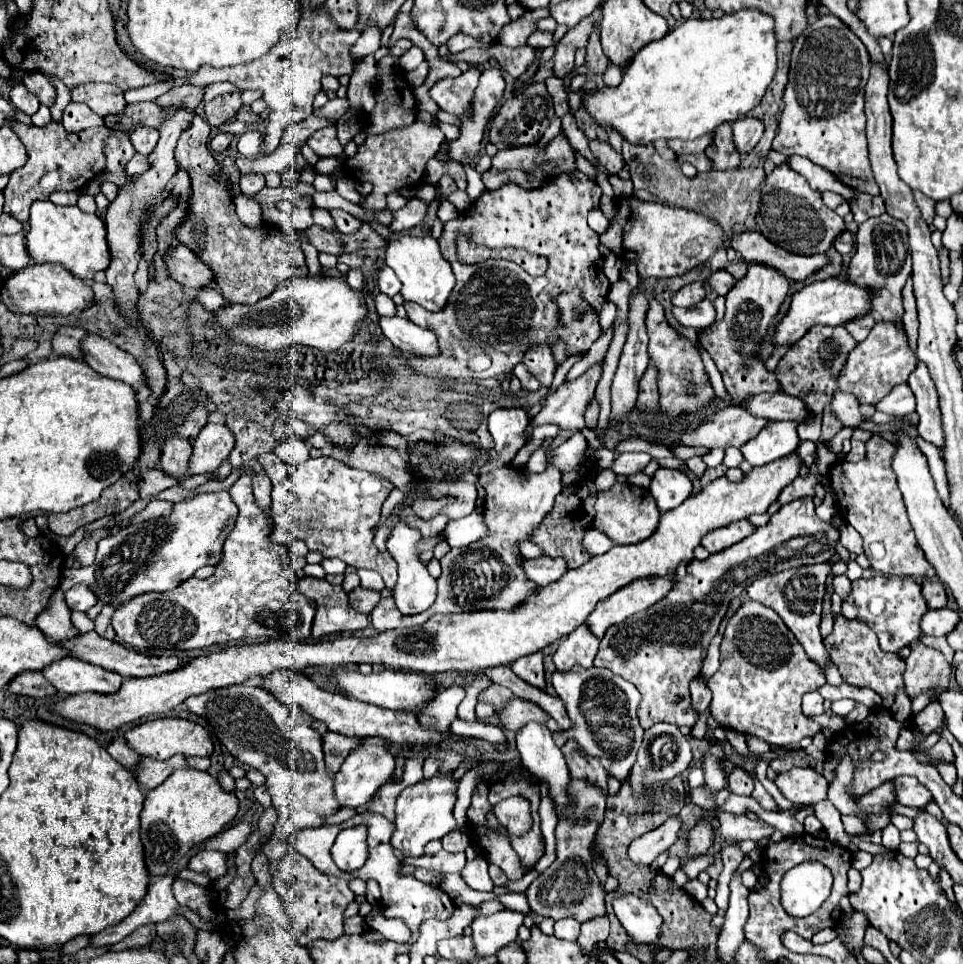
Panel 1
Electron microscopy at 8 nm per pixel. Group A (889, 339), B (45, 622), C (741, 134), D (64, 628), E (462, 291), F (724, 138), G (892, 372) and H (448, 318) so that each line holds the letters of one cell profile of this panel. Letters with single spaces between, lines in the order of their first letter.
A G
B D
C
E H
F

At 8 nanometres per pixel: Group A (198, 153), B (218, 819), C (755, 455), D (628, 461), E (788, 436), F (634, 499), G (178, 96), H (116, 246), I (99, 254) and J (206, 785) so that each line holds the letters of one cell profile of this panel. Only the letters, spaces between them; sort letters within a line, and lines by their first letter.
A
B J
C E
D
F
G
H
I

